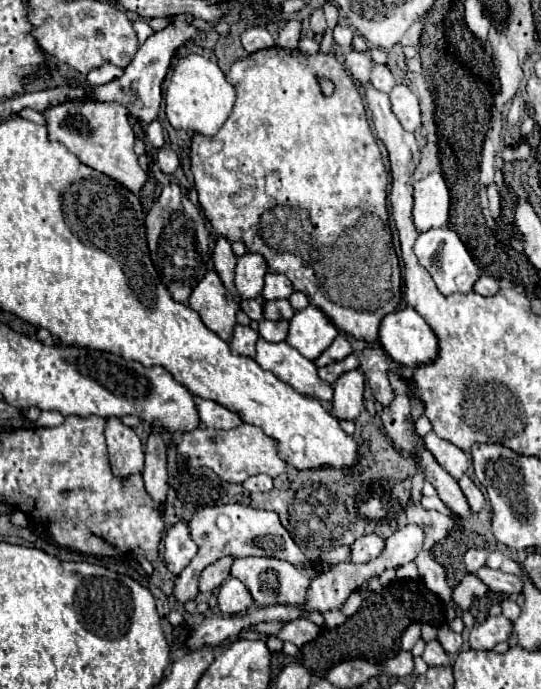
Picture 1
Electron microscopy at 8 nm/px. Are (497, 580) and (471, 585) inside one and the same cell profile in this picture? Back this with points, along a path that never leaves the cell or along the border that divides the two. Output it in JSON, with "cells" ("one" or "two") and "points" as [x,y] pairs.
{"cells":"two","points":[[474,574],[477,575],[477,577],[480,577],[481,581],[485,582],[485,585],[489,586],[490,591]]}

